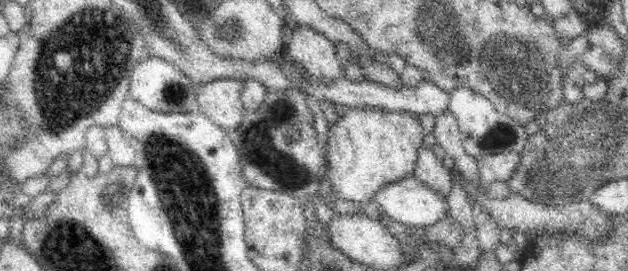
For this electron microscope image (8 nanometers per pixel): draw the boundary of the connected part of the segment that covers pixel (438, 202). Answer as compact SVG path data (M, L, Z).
M415 175L408 176L406 180L400 180L398 184L388 184L378 196L375 197L376 209L386 216L392 218L394 222L402 224L407 228L419 228L428 230L430 226L436 226L444 220L452 220L451 208L448 205L447 197L436 193L420 182Z

